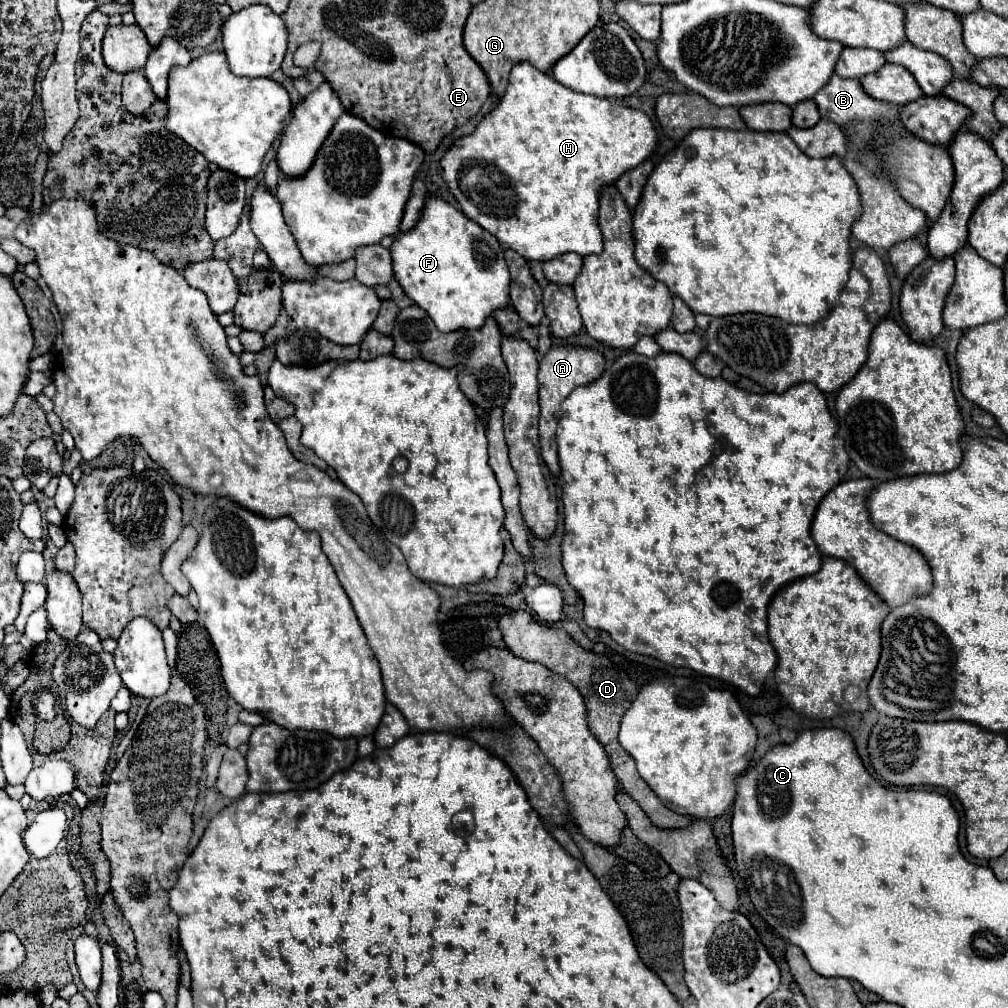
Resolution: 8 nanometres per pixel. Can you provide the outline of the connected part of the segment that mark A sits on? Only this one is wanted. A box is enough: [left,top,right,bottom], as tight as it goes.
[538,345,604,475]

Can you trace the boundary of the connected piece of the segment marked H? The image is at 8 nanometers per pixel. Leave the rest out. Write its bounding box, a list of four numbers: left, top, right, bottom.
[440,63,656,261]

